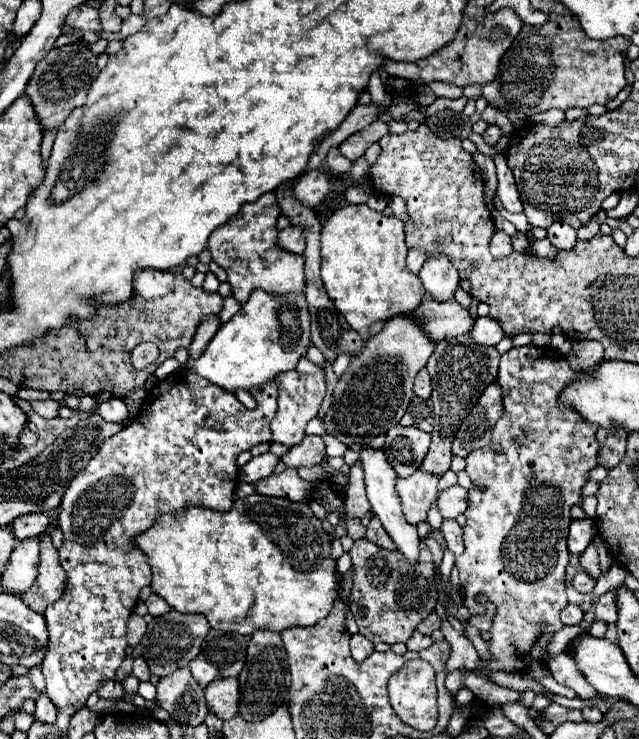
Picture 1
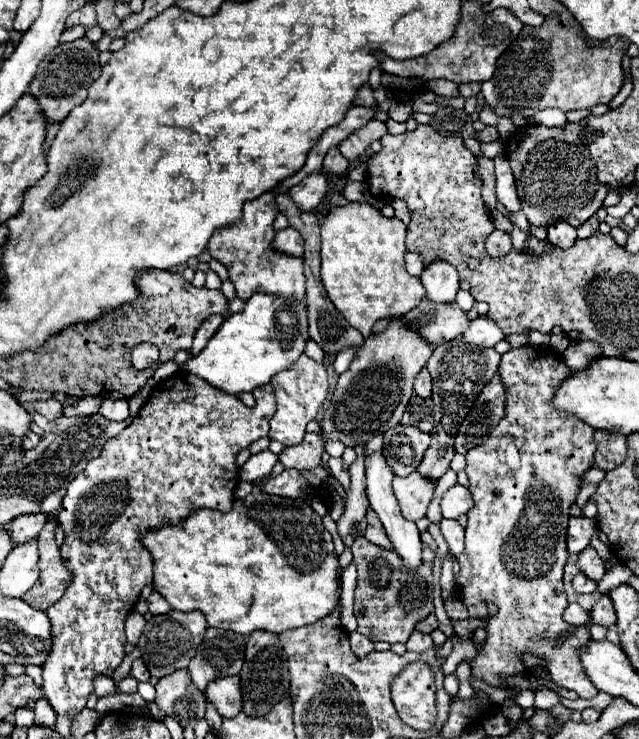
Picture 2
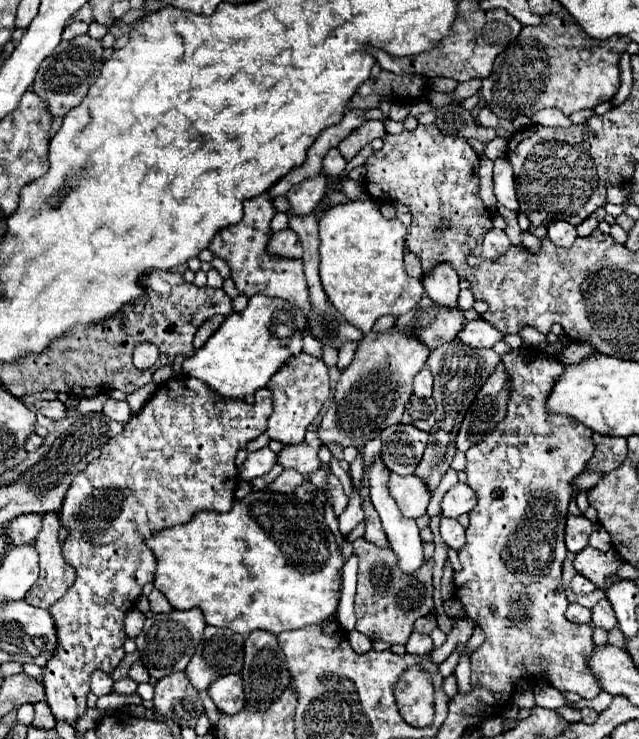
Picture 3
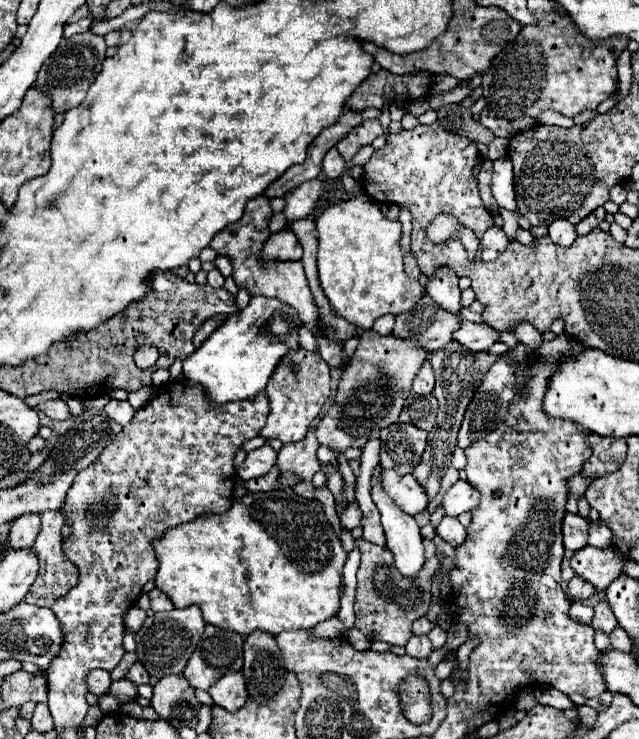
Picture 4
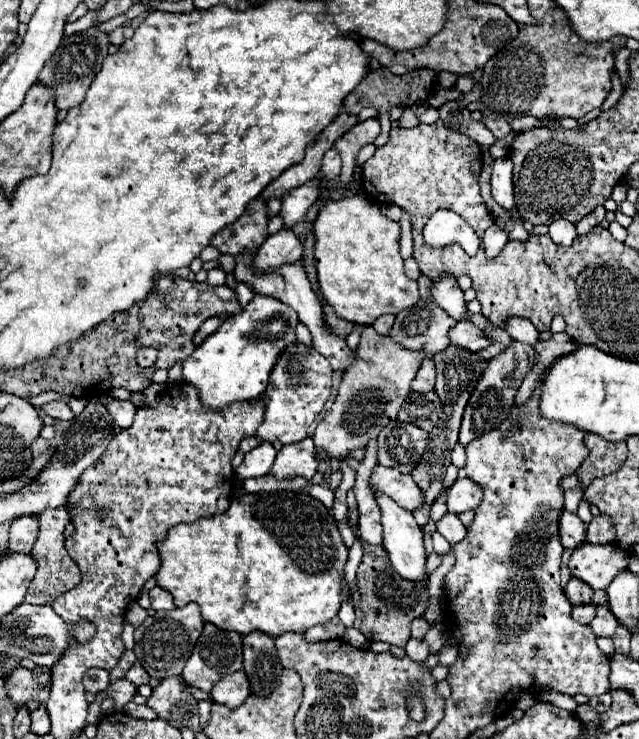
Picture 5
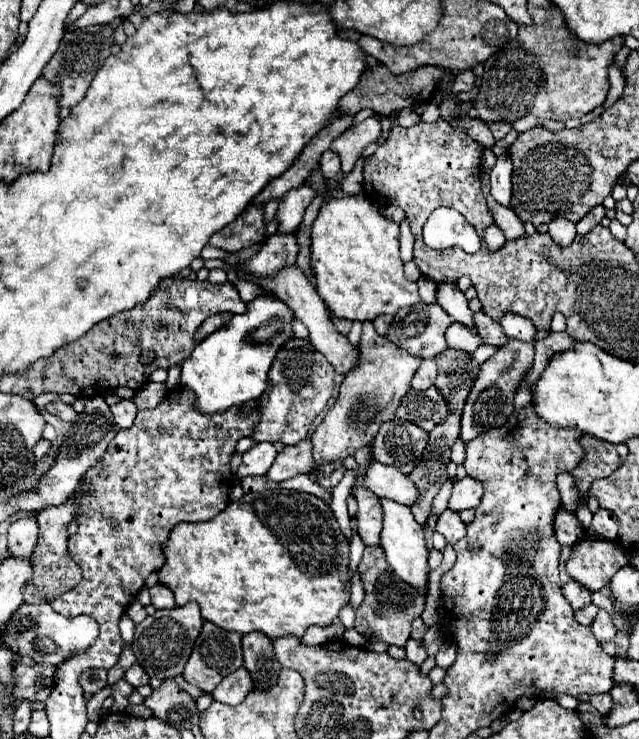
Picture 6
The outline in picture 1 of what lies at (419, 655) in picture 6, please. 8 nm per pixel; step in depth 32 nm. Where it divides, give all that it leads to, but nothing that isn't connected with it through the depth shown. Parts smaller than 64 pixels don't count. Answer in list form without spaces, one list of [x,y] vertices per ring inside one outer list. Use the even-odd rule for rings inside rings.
[[[418,630],[410,636],[410,640],[406,642],[406,646],[408,646],[408,650],[416,650],[416,652],[422,652],[422,650],[426,650],[426,648],[430,648],[434,644],[434,640],[430,638],[430,636],[424,636],[424,634],[420,634]]]

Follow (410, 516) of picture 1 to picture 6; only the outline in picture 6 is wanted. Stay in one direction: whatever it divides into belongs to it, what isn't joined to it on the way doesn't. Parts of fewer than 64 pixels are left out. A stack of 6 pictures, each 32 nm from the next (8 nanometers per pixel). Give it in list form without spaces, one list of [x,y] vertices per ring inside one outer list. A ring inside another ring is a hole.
[[[376,460],[370,462],[366,474],[362,476],[362,486],[370,492],[374,492],[378,498],[388,498],[400,504],[414,504],[418,492],[414,484],[404,476],[398,468],[380,464]]]

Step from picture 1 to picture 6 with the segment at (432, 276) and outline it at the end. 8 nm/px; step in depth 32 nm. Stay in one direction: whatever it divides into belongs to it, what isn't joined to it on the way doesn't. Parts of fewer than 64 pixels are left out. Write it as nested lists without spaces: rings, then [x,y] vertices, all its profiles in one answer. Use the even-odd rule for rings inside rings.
[[[440,282],[438,284],[438,290],[436,290],[436,298],[438,298],[438,304],[460,324],[468,326],[468,328],[476,328],[474,326],[474,312],[470,310],[468,306],[468,300],[466,296],[456,288],[456,284],[450,284],[450,282]]]

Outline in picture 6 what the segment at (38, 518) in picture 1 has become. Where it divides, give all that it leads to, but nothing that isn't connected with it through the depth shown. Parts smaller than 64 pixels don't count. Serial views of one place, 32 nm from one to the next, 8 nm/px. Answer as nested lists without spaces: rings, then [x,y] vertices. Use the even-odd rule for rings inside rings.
[[[22,518],[10,524],[8,552],[16,558],[30,558],[38,538],[38,524],[34,518]]]

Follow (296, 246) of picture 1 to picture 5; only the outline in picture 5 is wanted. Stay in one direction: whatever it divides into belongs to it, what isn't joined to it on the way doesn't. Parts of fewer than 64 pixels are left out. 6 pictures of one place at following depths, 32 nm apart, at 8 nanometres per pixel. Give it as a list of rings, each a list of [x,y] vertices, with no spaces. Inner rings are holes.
[[[280,230],[278,234],[268,236],[252,260],[252,268],[268,274],[284,264],[298,262],[302,256],[302,244],[292,230]]]

